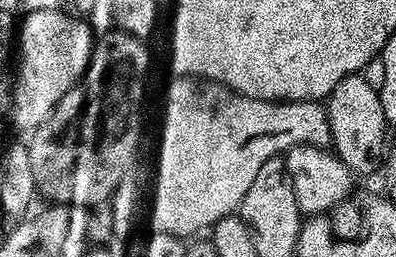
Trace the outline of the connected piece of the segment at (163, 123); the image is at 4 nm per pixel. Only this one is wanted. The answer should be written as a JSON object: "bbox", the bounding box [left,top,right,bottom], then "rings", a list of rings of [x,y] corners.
{"bbox":[109,77,331,237],"rings":[[[175,77],[172,80],[163,95],[167,104],[159,111],[155,164],[151,171],[143,167],[136,175],[128,174],[109,200],[109,223],[120,236],[126,237],[134,229],[135,222],[144,223],[151,233],[163,231],[166,235],[198,236],[195,235],[198,231],[206,232],[226,215],[238,212],[245,193],[249,193],[249,185],[253,185],[265,161],[286,156],[289,148],[297,145],[331,147],[329,121],[322,102],[285,103],[274,99],[254,99],[248,95],[236,95],[223,84],[213,83],[209,79]]]}

